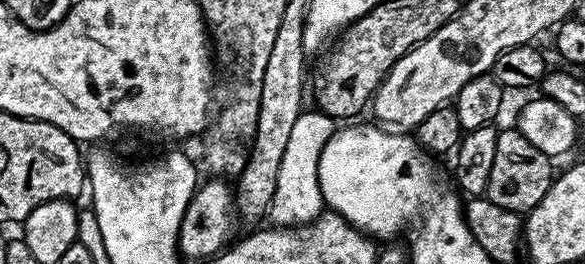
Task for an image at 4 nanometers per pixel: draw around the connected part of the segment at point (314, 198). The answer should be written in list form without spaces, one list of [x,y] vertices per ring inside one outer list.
[[[320,109],[309,110],[302,110],[295,121],[287,149],[283,149],[283,161],[279,161],[279,177],[275,181],[275,197],[269,207],[268,218],[282,227],[312,223],[323,211],[325,198],[319,185],[319,157],[323,153],[323,145],[327,145],[334,133],[335,120]]]

